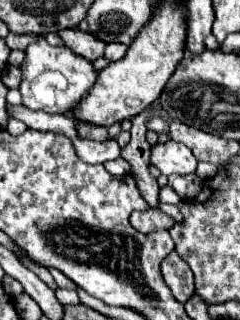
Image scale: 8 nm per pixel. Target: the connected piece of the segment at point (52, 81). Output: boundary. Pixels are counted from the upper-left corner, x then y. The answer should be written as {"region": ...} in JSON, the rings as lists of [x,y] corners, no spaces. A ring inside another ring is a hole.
{"region":[[[40,38],[30,42],[24,54],[26,58],[20,66],[22,82],[18,90],[22,94],[22,104],[30,110],[44,110],[48,114],[66,114],[84,98],[84,94],[96,82],[96,70],[92,62],[74,54],[66,46],[50,46],[44,38]]]}

